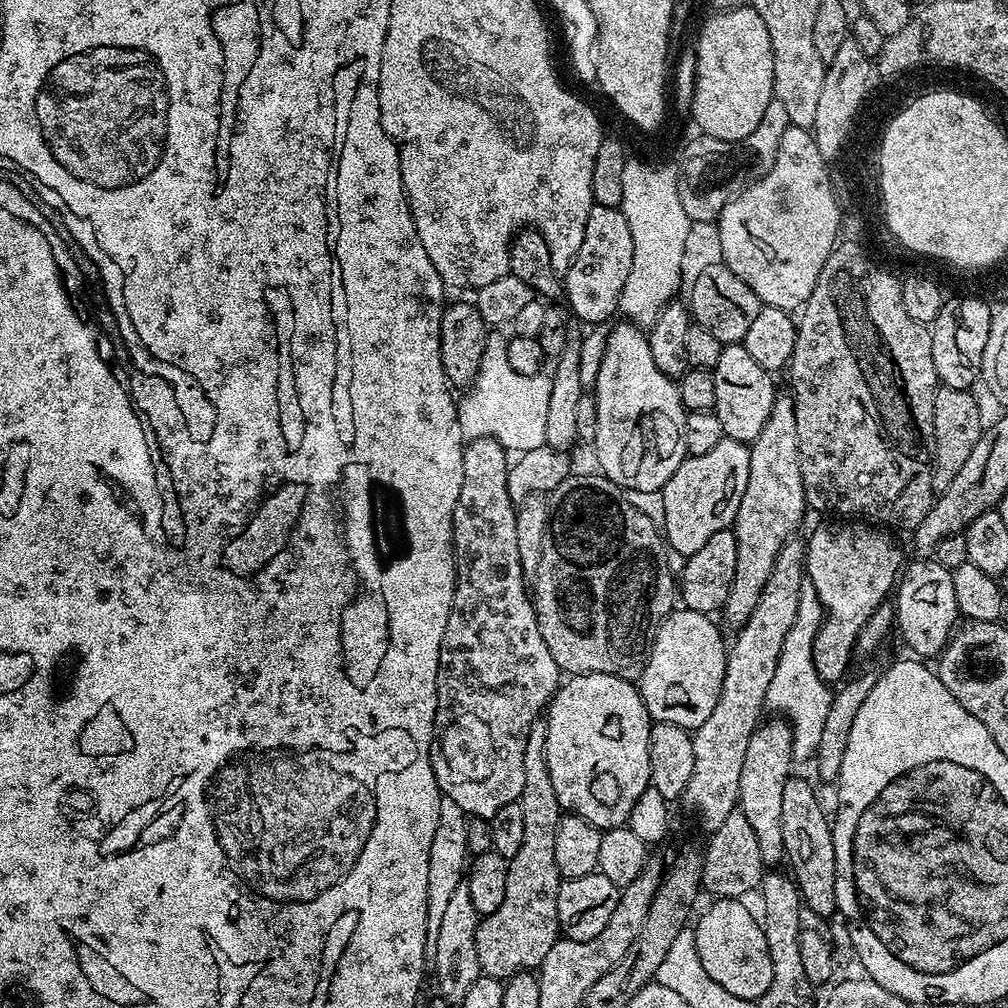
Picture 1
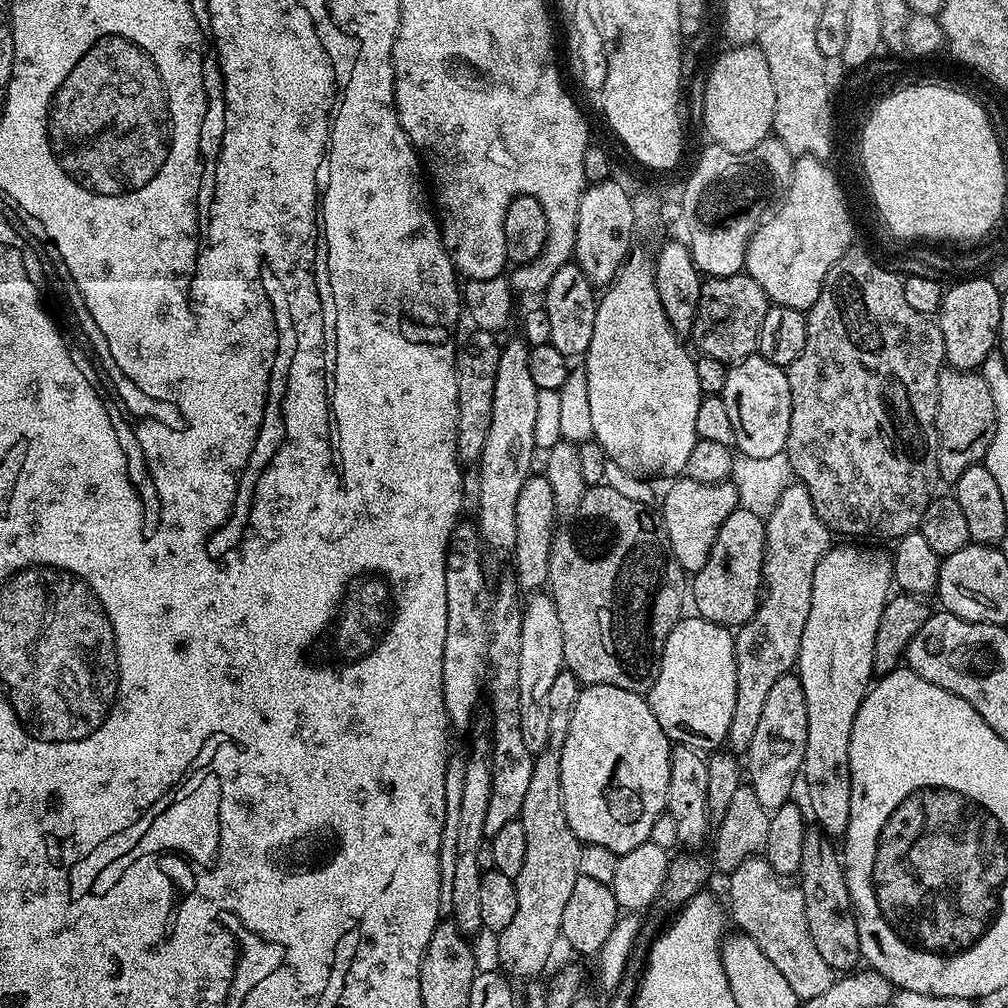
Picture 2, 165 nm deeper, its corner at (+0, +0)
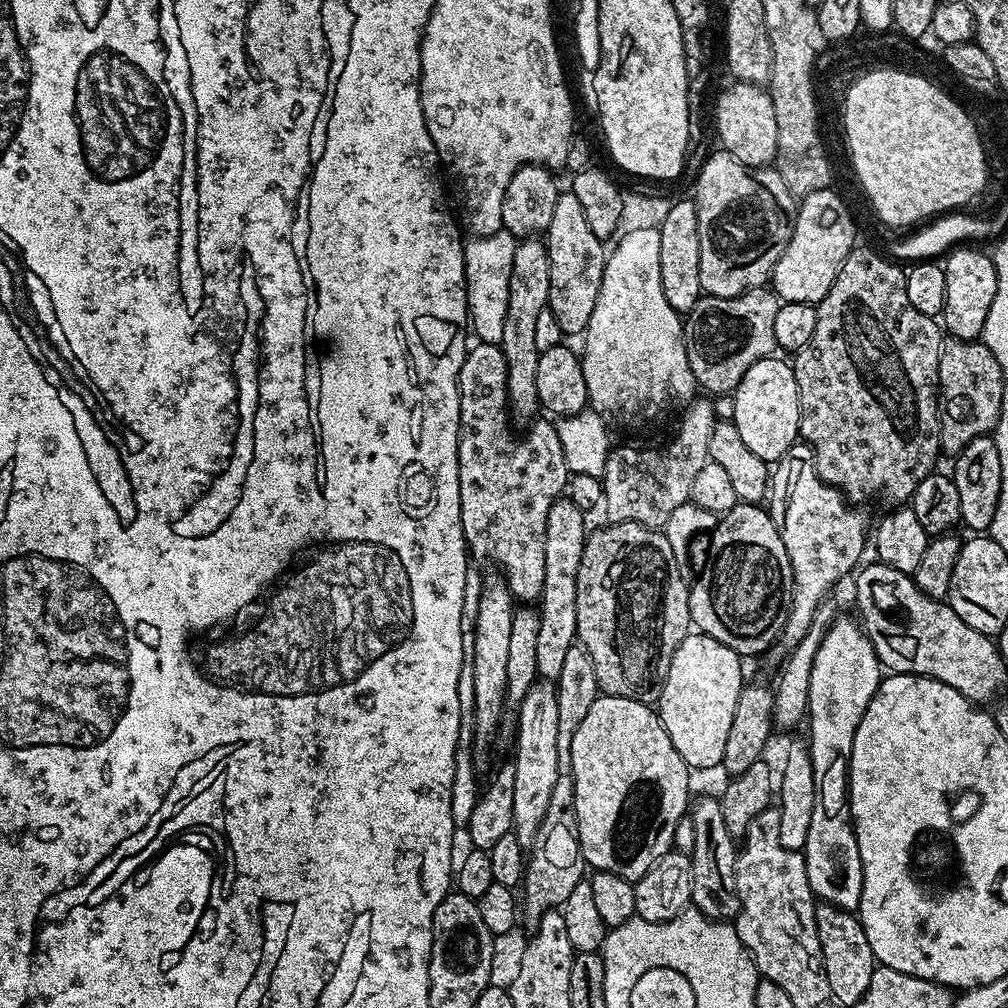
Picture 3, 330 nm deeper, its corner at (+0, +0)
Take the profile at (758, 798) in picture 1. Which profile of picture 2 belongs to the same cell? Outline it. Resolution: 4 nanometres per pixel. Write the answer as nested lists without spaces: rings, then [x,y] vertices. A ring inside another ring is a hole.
[[[795,671],[782,674],[768,692],[754,742],[750,742],[746,753],[746,780],[752,785],[754,794],[758,794],[758,802],[762,802],[764,808],[775,810],[793,799],[792,787],[796,780],[798,784],[798,773],[806,754],[807,729],[806,694],[800,677]]]

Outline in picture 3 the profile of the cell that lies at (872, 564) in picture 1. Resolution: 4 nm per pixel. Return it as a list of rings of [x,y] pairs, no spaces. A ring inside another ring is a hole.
[[[840,614],[832,621],[818,646],[818,654],[814,654],[814,670],[810,672],[806,743],[814,766],[816,797],[803,853],[806,878],[817,901],[856,912],[864,875],[862,854],[858,854],[858,838],[852,825],[852,807],[848,804],[848,763],[858,722],[862,722],[862,714],[866,714],[866,706],[870,706],[880,685],[882,665],[868,635],[849,616]]]

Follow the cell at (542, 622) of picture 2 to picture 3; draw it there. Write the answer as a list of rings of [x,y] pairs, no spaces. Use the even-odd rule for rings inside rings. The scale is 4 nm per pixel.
[[[537,679],[530,690],[526,690],[526,698],[518,706],[518,720],[516,722],[516,757],[511,757],[510,763],[514,766],[514,822],[512,823],[518,842],[524,849],[531,849],[532,844],[536,841],[538,830],[542,826],[542,818],[546,818],[546,806],[550,806],[550,793],[554,791],[554,782],[558,782],[558,698],[556,697],[555,683],[547,680]]]

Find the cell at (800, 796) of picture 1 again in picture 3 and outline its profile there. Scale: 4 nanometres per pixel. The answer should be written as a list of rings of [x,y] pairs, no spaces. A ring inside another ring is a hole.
[[[820,902],[816,905],[816,925],[832,1000],[854,1006],[868,993],[872,972],[878,966],[876,956],[870,950],[870,942],[866,942],[866,930],[860,925],[860,917],[856,912],[847,912],[833,904]]]

